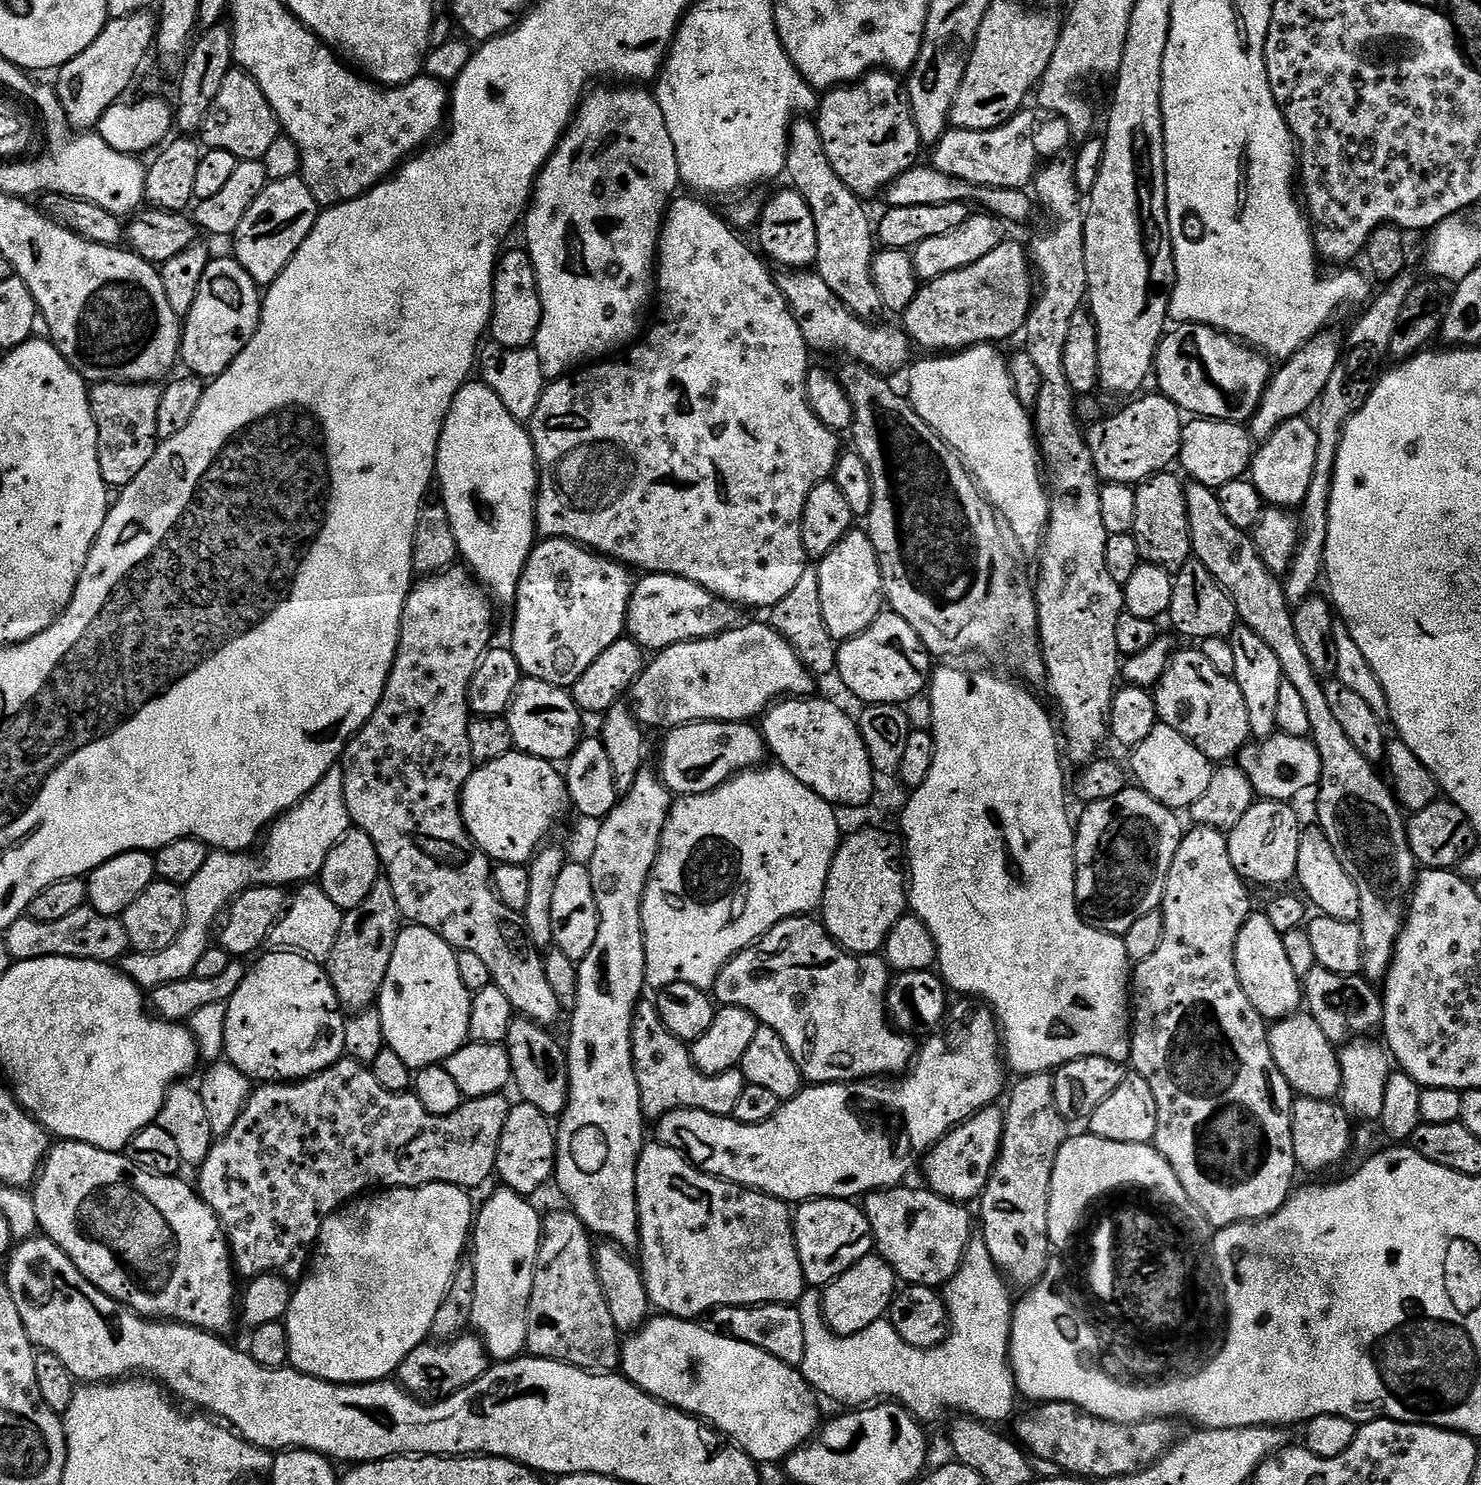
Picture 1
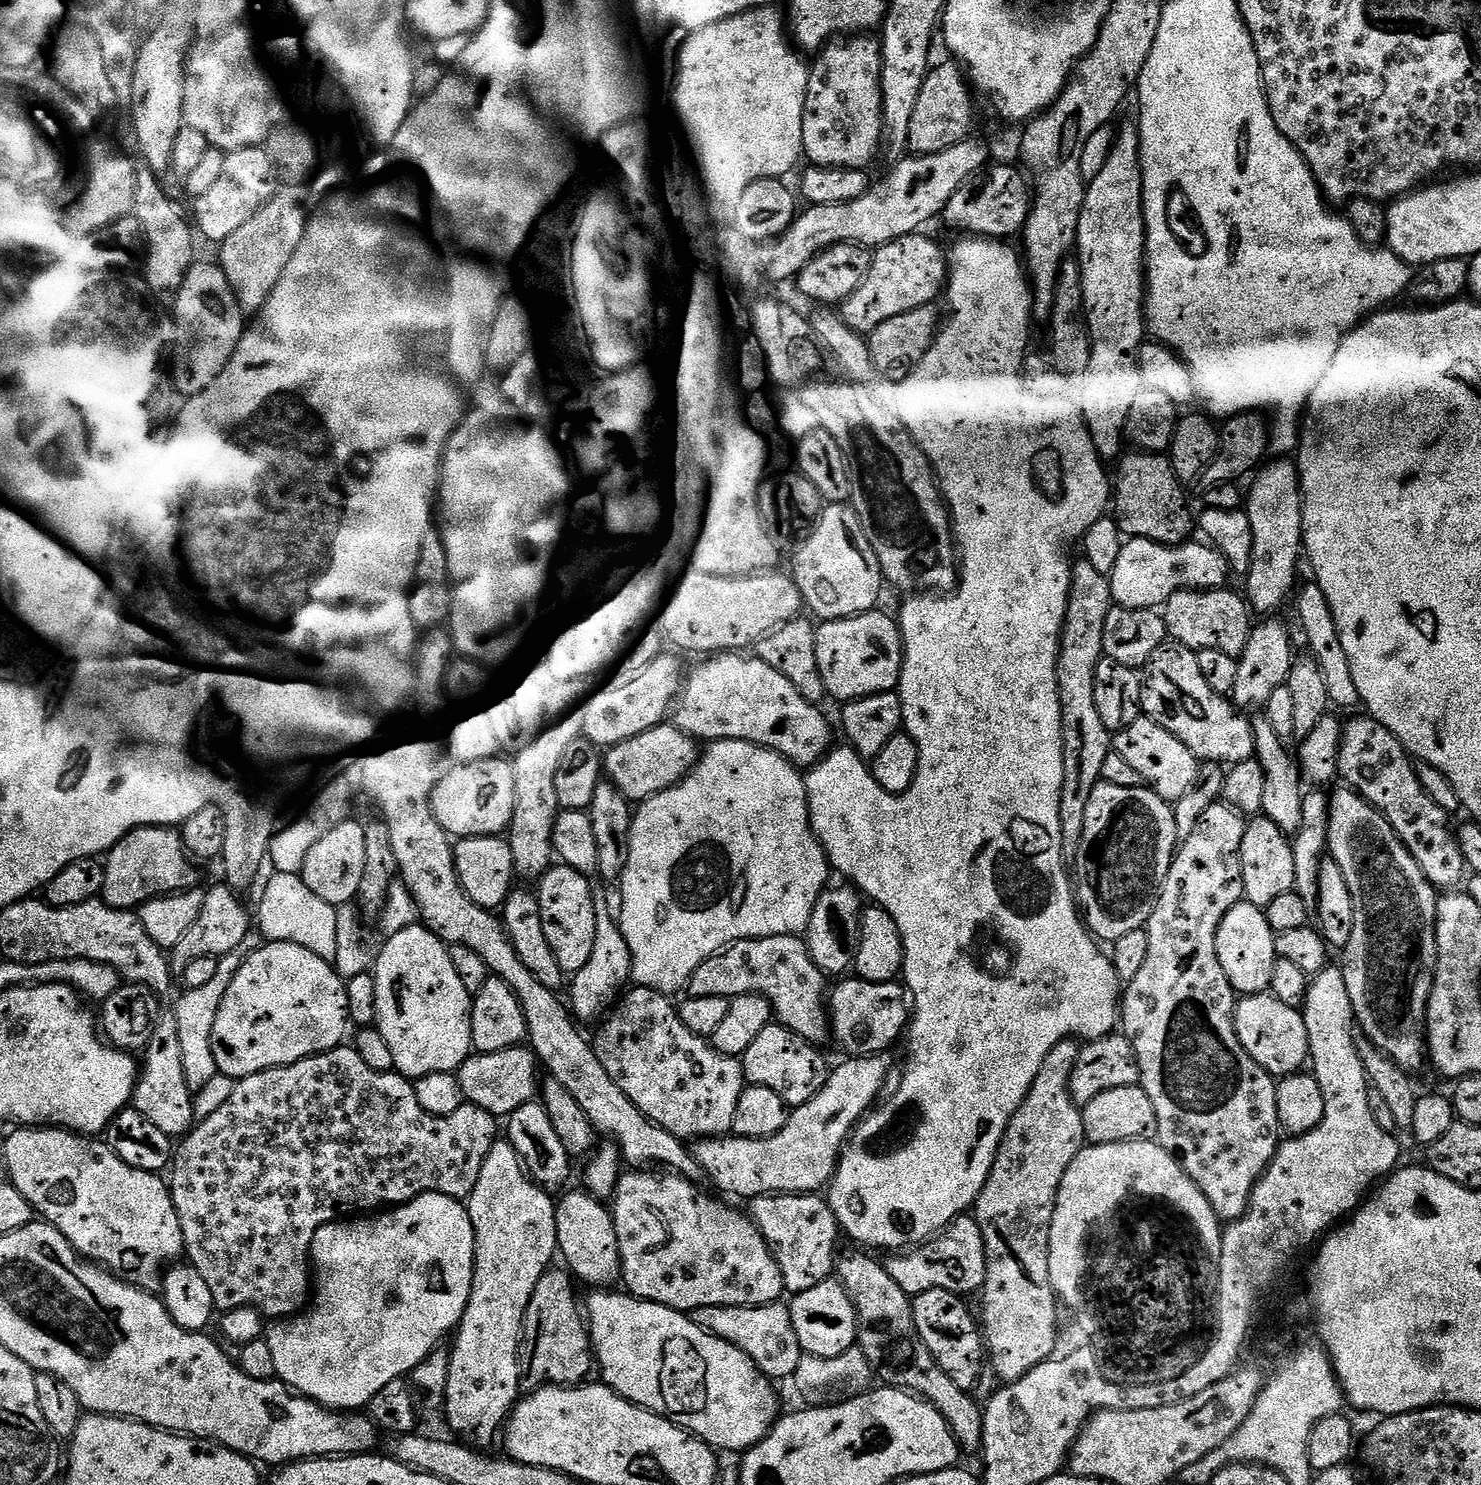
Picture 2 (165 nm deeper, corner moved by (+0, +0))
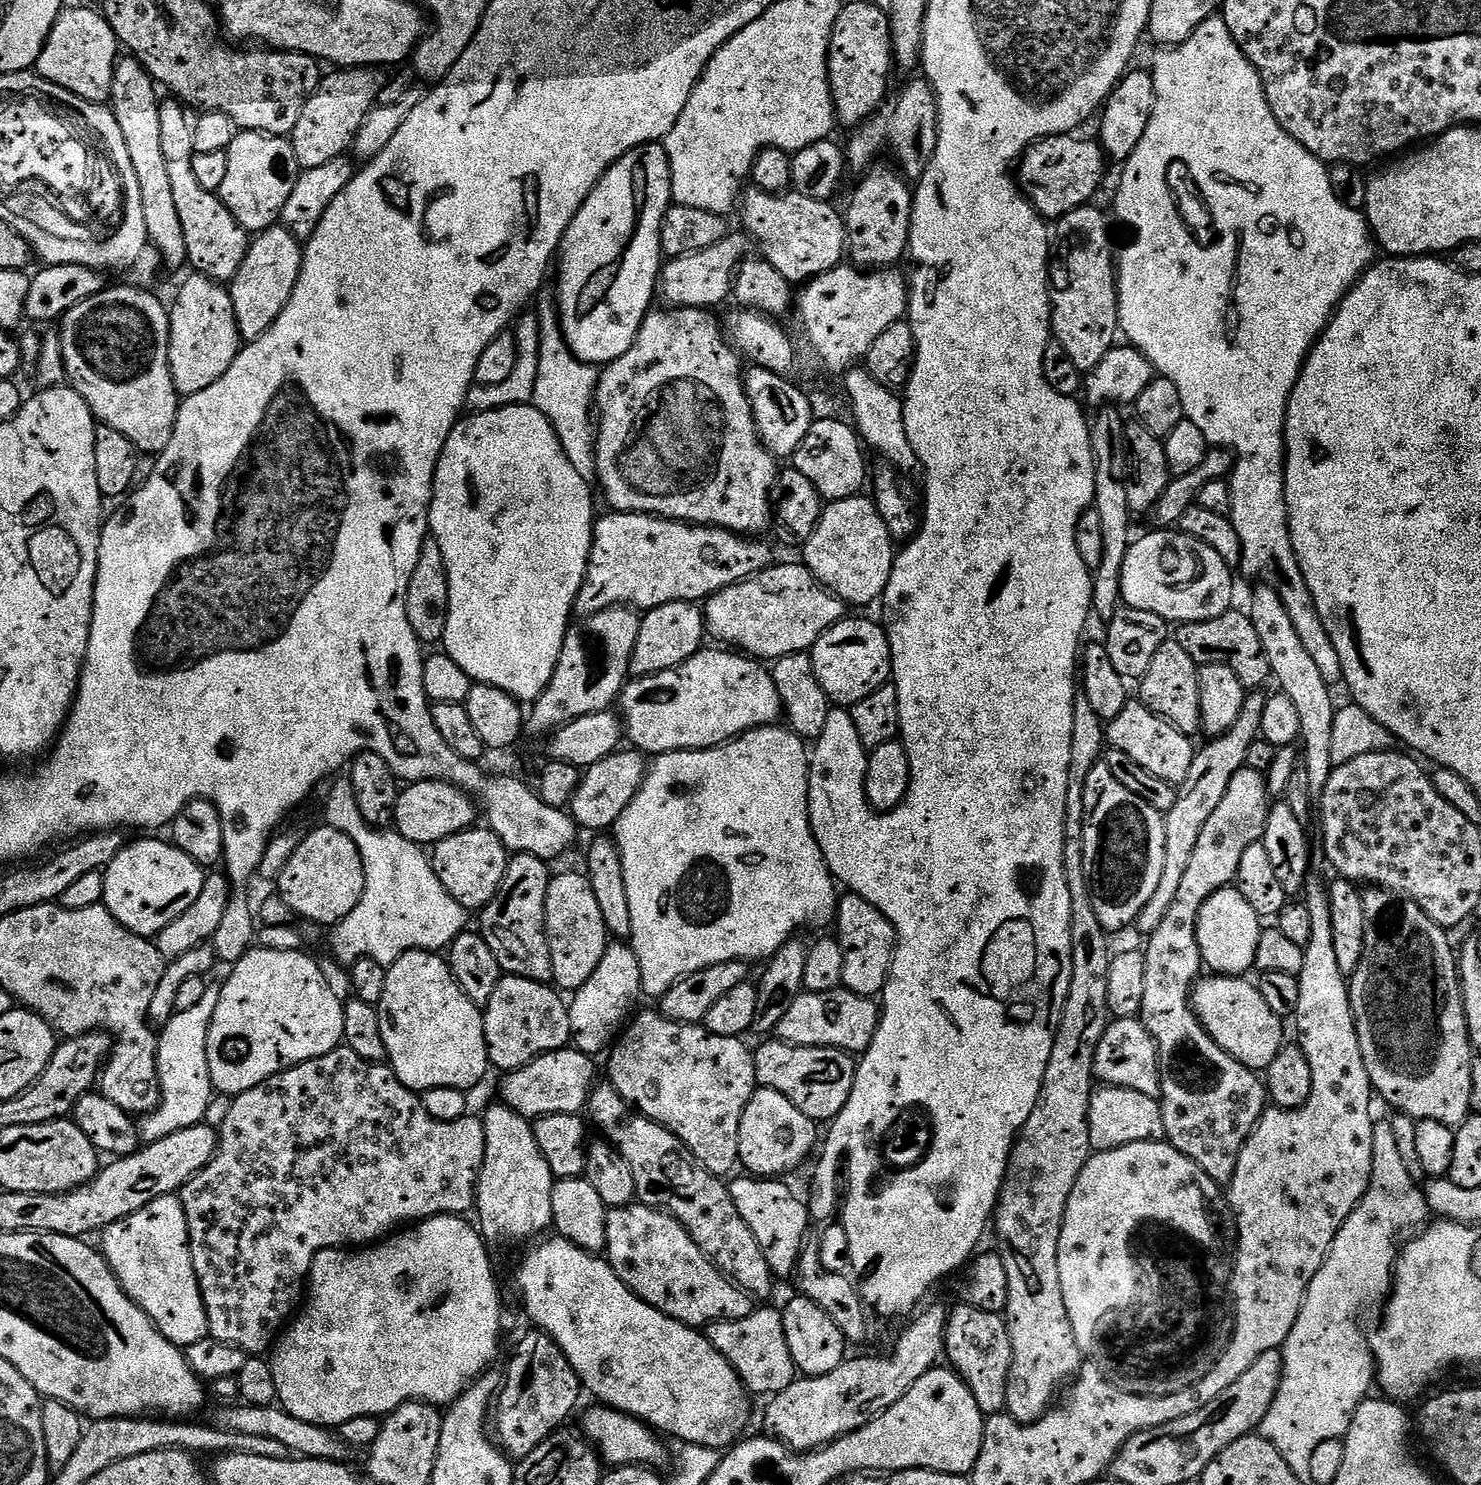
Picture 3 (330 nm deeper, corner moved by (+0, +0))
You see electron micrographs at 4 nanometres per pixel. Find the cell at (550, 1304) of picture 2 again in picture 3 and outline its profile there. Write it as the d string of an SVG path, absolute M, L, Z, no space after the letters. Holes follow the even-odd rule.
M531 1330L516 1344L516 1353L502 1376L502 1387L494 1401L494 1436L509 1457L523 1458L546 1438L561 1431L568 1415L582 1397L582 1385L574 1366L545 1332Z

